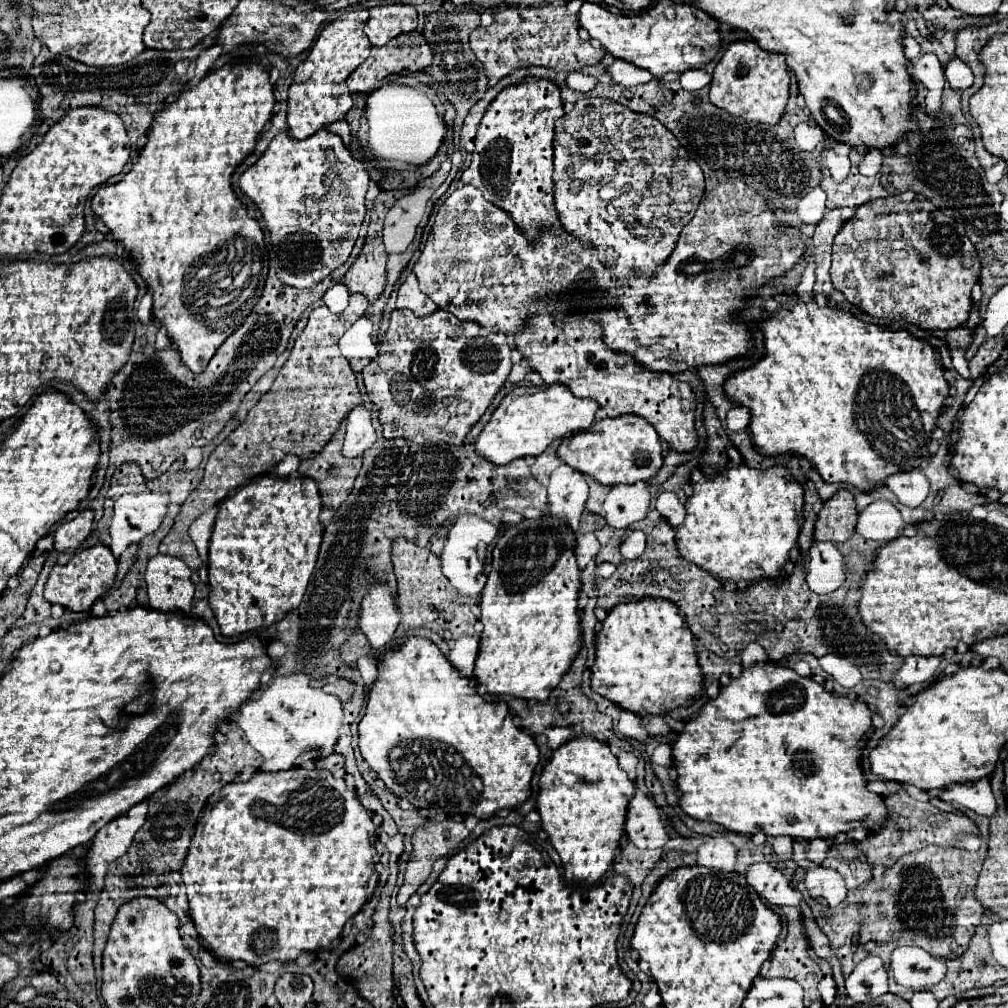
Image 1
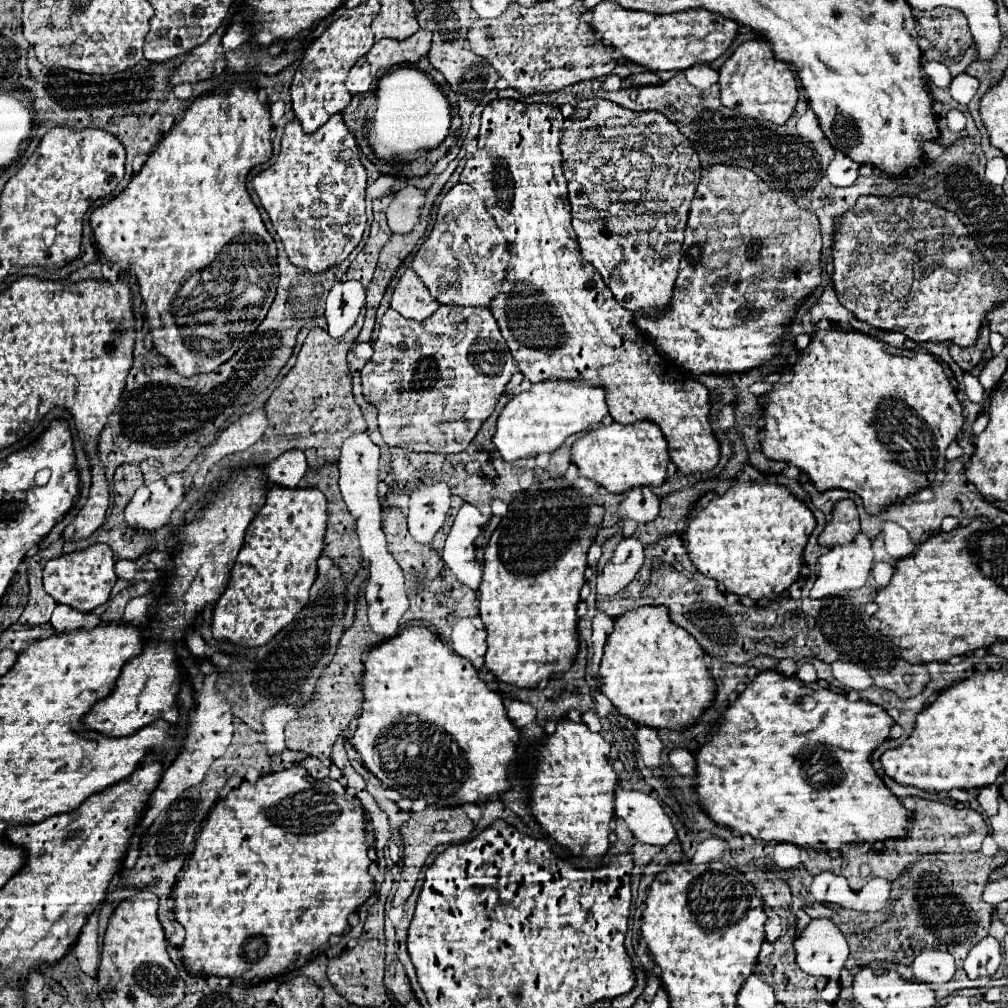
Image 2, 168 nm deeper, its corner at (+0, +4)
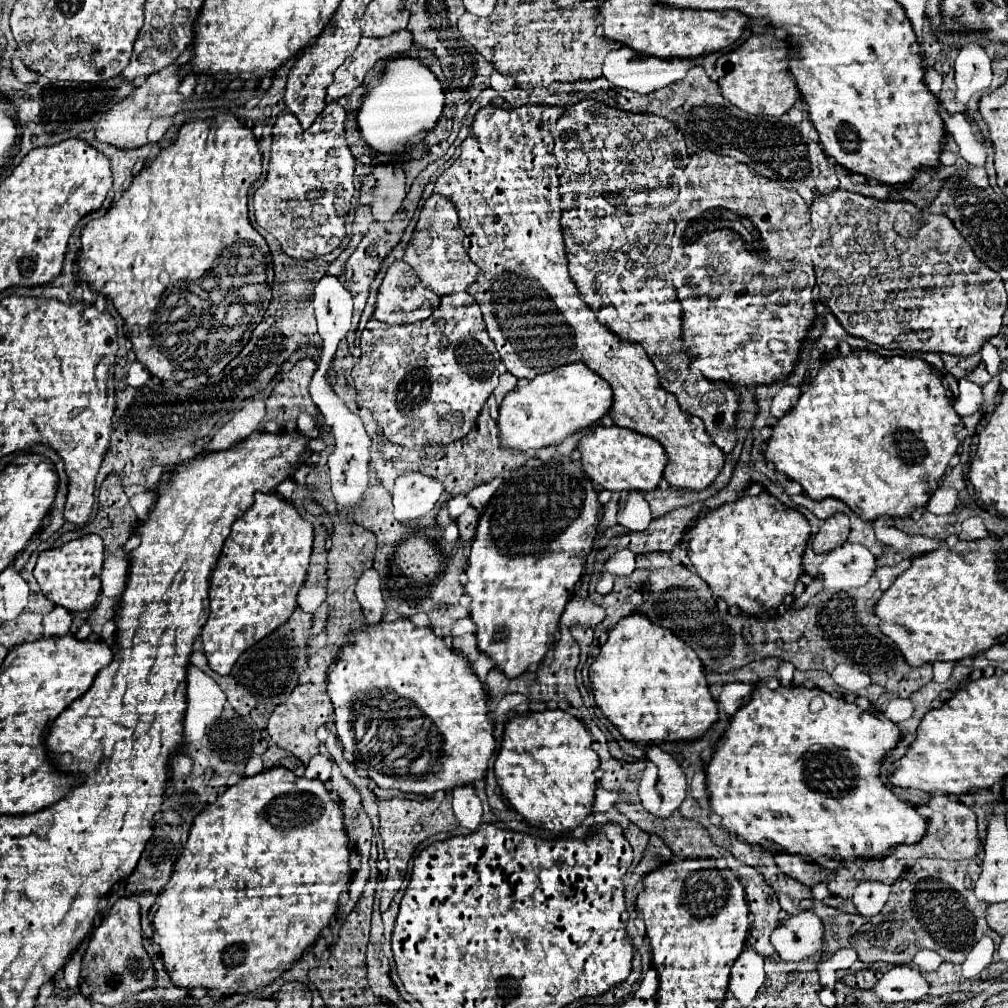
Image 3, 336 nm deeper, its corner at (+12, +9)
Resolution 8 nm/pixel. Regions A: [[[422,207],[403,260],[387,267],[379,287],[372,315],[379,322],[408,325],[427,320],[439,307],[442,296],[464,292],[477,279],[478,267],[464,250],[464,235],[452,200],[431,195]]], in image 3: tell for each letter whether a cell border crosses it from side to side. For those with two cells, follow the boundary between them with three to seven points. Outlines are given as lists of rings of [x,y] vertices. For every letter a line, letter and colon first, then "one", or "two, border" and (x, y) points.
A: two, border (402, 260), (422, 282), (440, 297)

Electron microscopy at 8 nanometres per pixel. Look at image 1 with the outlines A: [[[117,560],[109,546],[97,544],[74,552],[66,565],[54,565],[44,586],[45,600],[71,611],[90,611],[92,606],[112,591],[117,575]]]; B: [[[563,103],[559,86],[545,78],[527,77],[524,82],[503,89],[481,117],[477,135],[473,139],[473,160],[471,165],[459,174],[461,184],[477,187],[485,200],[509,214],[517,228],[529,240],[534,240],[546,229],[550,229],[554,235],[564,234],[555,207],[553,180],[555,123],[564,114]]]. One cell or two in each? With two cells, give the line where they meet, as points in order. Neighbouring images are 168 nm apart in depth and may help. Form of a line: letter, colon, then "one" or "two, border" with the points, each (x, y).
A: one
B: one

